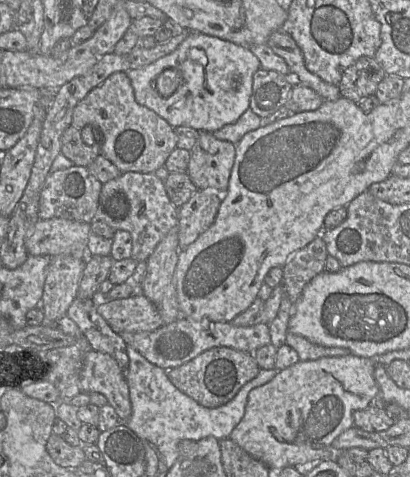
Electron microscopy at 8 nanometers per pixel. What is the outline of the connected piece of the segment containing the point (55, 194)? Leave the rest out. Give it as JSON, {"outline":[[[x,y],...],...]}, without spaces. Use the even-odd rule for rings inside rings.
{"outline":[[[73,165],[66,169],[50,172],[46,177],[39,199],[39,219],[64,218],[80,222],[91,223],[96,215],[102,184],[93,176],[88,167]]]}

